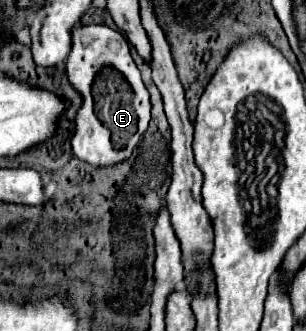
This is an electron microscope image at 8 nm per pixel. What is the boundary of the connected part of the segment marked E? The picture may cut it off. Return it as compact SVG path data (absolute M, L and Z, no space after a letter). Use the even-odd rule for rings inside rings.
M91 24L91 26L81 26L81 28L73 28L73 48L71 54L67 58L65 64L67 76L71 80L71 84L83 94L85 102L81 106L81 110L77 112L77 126L75 126L75 134L71 138L71 146L73 146L73 154L95 166L95 168L107 168L107 166L115 166L125 162L131 154L133 148L139 144L139 140L143 138L147 124L149 124L149 92L141 80L141 74L131 58L129 52L129 42L125 40L125 36L105 24Z

